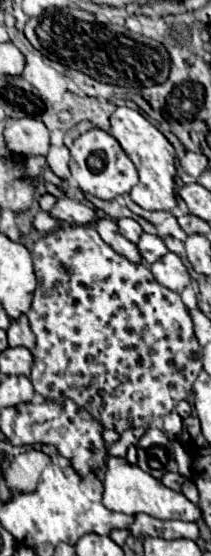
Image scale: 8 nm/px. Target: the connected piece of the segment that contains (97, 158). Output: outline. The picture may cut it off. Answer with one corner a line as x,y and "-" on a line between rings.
92,128
80,134
70,146
70,154
70,178
86,194
92,194
100,200
114,200
116,196
130,192
132,186
138,184
138,172
134,164
130,164
130,158
122,152
118,140
114,140
112,134
100,128

